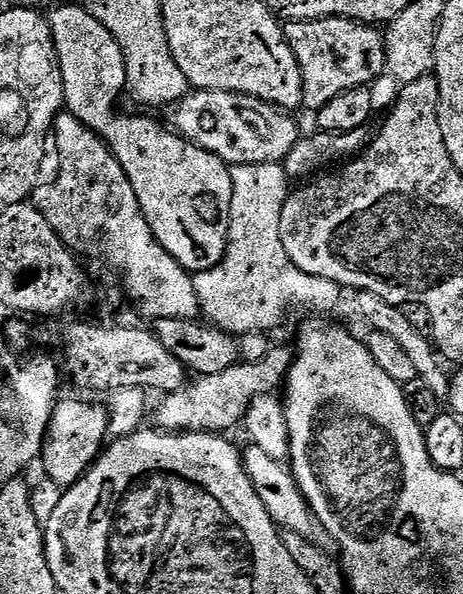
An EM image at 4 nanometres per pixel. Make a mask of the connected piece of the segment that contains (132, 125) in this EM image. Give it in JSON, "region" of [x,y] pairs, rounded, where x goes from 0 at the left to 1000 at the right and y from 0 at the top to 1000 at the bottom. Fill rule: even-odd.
{"region":[[[266,200],[257,210],[233,210],[233,231],[225,239],[281,301],[298,335],[300,360],[313,369],[313,380],[326,387],[352,419],[417,463],[458,453],[458,443],[475,433],[488,379],[471,372],[484,372],[488,365],[497,322],[497,305],[488,295],[492,278],[458,256],[423,261],[428,244],[374,219],[356,217],[346,219],[341,212],[309,207],[302,200]],[[423,291],[432,298],[423,298]],[[389,372],[423,372],[423,392],[428,386],[445,386],[441,392],[449,392],[458,402],[449,416],[449,423],[458,423],[454,433],[436,426],[441,416],[428,416],[423,446],[406,446],[406,419],[425,411],[423,406],[415,406],[415,399],[406,399],[406,406],[397,406],[397,399],[380,399],[380,386],[397,392],[397,379],[389,379]]]}

